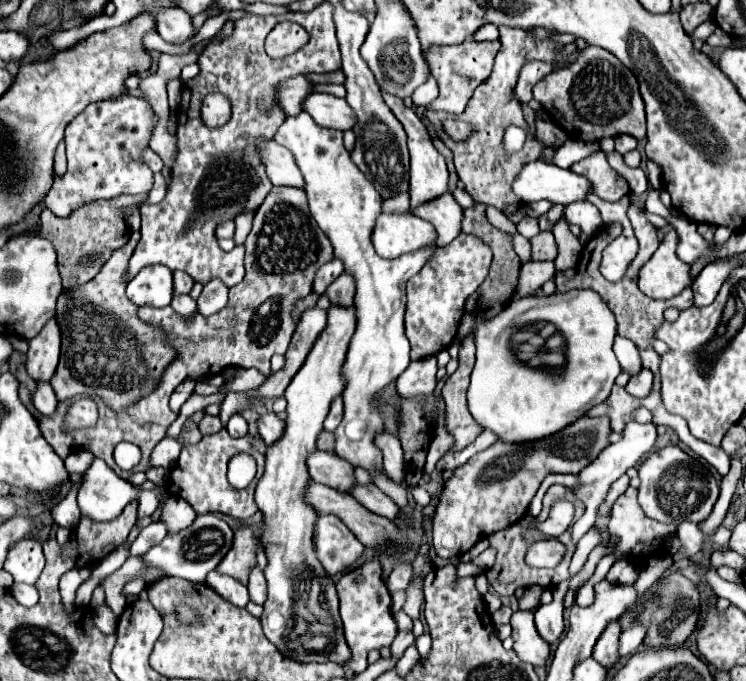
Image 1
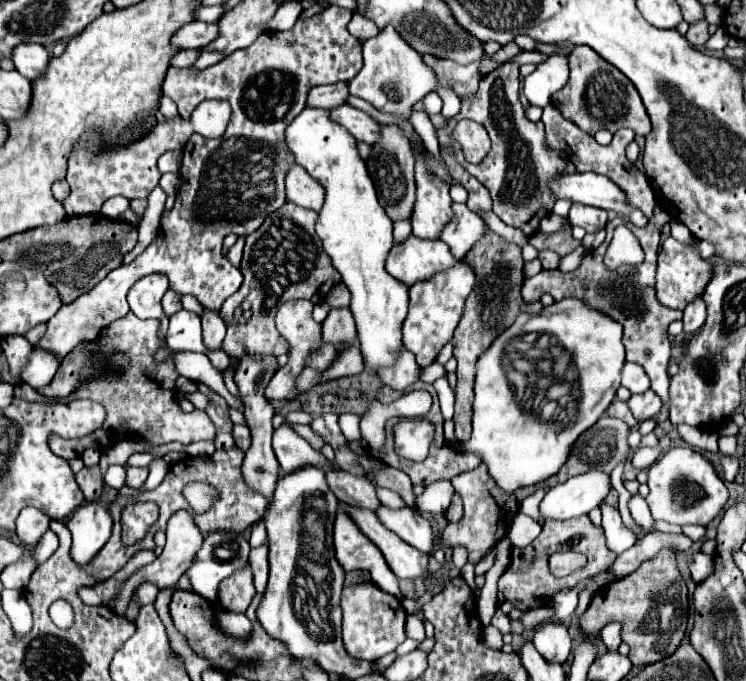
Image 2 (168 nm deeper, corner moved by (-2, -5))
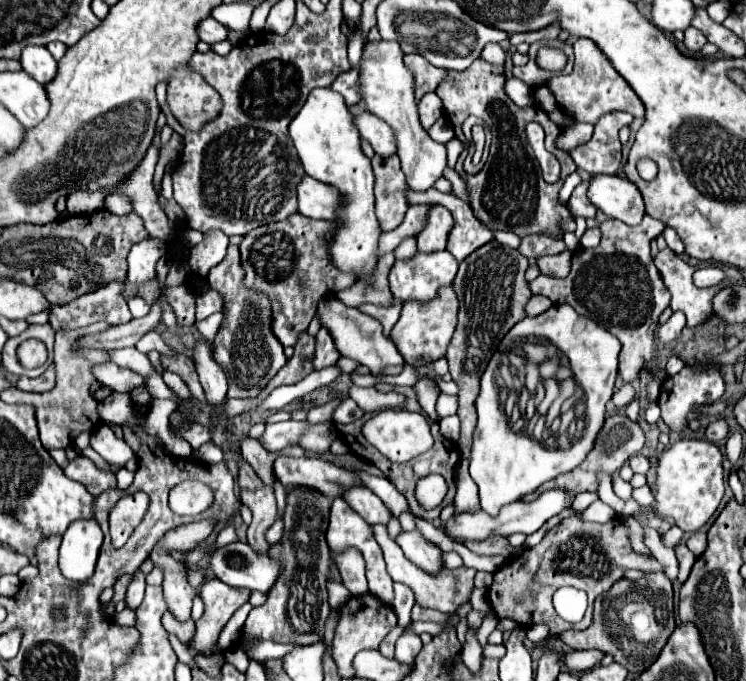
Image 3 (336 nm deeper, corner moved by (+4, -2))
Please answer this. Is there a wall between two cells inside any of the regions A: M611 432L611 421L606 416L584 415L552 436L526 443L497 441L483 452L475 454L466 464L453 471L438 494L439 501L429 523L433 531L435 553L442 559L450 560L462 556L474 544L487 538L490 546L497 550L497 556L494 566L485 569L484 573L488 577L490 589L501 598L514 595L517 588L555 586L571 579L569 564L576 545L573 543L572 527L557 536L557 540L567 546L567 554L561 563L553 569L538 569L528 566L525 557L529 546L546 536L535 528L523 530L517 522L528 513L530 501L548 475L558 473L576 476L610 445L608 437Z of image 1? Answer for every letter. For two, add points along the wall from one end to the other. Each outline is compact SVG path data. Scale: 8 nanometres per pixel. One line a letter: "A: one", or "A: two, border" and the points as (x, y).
A: two, border (516, 523), (511, 523), (502, 529), (493, 531), (486, 537)

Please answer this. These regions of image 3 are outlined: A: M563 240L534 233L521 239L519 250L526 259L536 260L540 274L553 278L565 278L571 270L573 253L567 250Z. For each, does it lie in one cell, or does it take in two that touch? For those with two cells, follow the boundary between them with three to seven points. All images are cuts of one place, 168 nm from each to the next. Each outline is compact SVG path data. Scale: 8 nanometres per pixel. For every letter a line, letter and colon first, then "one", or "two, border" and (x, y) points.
A: two, border (566, 250), (564, 249), (555, 254), (543, 255), (535, 259)

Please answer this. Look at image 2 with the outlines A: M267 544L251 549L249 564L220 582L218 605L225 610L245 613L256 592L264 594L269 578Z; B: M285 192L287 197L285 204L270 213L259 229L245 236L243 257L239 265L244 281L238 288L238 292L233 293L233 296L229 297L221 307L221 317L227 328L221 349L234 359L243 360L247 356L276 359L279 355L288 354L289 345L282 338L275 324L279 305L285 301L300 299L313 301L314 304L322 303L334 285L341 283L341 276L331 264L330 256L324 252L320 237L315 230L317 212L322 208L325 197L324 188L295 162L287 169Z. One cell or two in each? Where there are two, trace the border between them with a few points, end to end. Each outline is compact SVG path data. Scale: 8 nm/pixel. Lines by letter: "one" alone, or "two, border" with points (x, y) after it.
A: two, border (249, 564), (252, 572), (252, 584), (257, 591)
B: two, border (286, 200), (291, 200), (295, 204), (305, 206), (316, 212)

